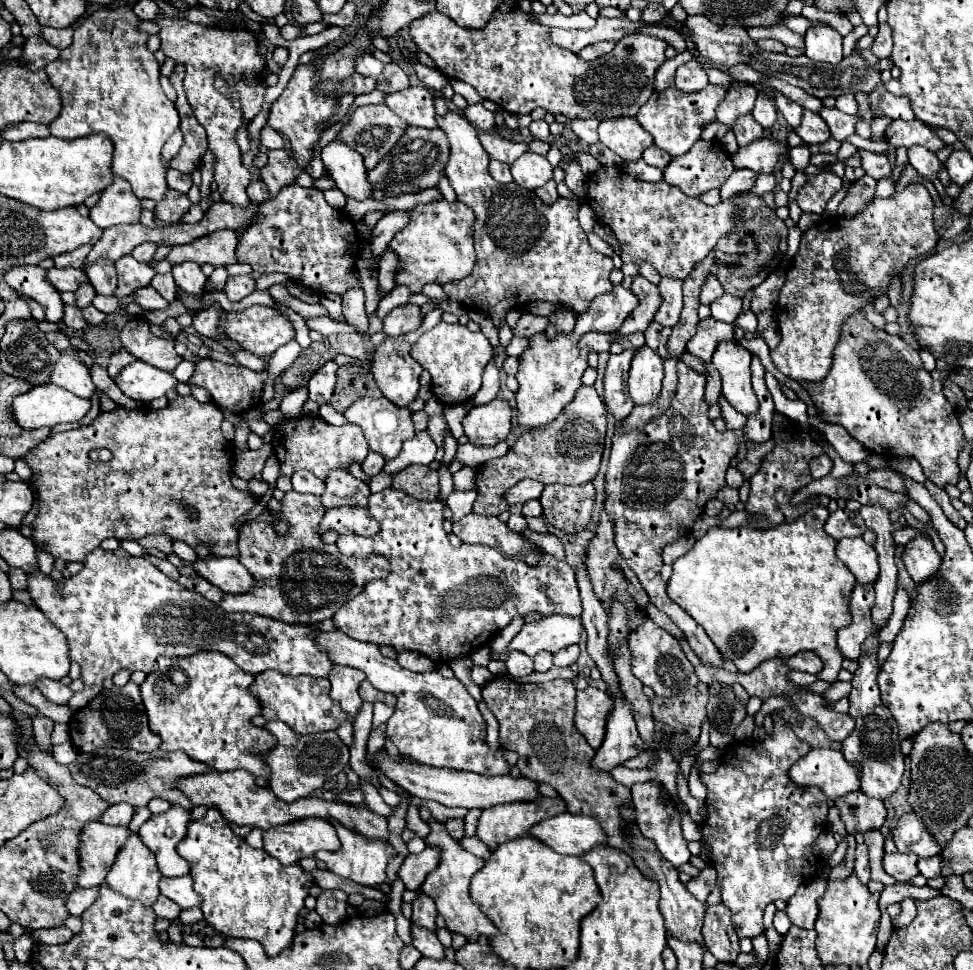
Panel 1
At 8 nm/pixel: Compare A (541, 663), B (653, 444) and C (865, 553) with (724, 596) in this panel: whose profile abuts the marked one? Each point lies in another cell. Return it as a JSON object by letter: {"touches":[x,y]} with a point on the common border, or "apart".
{"A":"apart","B":{"touches":[693,619]},"C":{"touches":[844,563]}}

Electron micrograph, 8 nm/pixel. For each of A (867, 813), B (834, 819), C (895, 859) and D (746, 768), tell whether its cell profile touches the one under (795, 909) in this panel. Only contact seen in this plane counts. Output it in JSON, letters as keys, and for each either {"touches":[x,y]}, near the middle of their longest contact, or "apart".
{"A":"apart","B":"apart","C":"apart","D":{"touches":[799,887]}}

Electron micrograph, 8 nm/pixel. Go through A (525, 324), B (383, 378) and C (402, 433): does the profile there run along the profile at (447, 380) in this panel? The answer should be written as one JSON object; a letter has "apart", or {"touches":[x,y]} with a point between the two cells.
{"A":"apart","B":{"touches":[416,341]},"C":"apart"}

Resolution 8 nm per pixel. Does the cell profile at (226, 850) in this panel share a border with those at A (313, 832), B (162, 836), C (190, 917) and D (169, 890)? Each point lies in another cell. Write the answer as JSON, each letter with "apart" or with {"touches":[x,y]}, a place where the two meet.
{"A":{"touches":[278,859]},"B":{"touches":[179,853]},"C":{"touches":[202,913]},"D":{"touches":[195,890]}}

